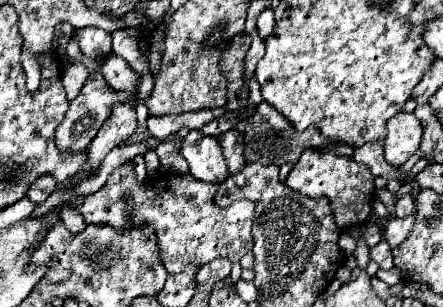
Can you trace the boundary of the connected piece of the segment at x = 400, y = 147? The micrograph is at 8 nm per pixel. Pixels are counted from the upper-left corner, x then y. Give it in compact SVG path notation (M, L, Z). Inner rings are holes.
M398 112L386 124L388 136L384 140L384 158L390 166L400 168L418 148L422 140L422 124L414 114Z

